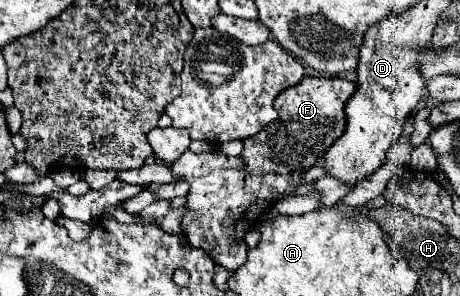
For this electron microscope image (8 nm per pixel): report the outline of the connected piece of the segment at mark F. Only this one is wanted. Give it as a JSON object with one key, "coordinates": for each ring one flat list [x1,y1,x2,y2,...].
{"coordinates":[[310,78,292,88,286,88,276,98,276,110,280,114,278,122,268,124,260,134,244,140,242,158,248,172,276,172,290,174,294,170,312,168,318,158,332,146,332,142,344,132,346,116,344,104,354,94,356,84,342,78]]}

